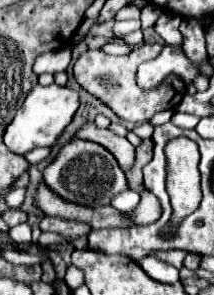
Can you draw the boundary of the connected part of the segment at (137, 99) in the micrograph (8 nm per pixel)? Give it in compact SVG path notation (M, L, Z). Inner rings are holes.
M157 43L155 45L141 45L141 47L133 49L133 53L125 55L125 57L107 55L102 50L85 51L75 61L73 75L75 75L77 83L85 91L89 91L97 99L101 99L123 121L129 121L129 123L145 123L155 113L177 107L177 103L183 99L183 93L185 93L185 85L183 85L183 81L179 81L179 77L171 77L171 79L163 81L163 85L159 85L159 89L149 89L149 91L139 89L139 85L135 81L135 69L143 61L155 59L161 53L161 49L163 49L163 45L157 45Z

